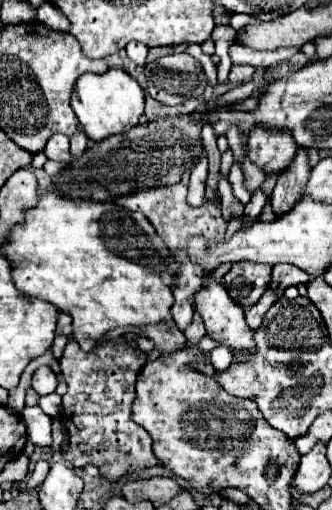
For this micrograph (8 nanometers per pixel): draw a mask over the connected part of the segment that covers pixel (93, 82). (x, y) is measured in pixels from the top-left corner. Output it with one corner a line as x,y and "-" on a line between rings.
110,68
104,74
84,74
76,82
74,94
72,94
72,108
74,114
80,120
82,132
94,140
100,142
104,138
110,138
114,134
130,132
134,126
138,126
142,114
144,114
144,92
138,86
138,82
122,68

